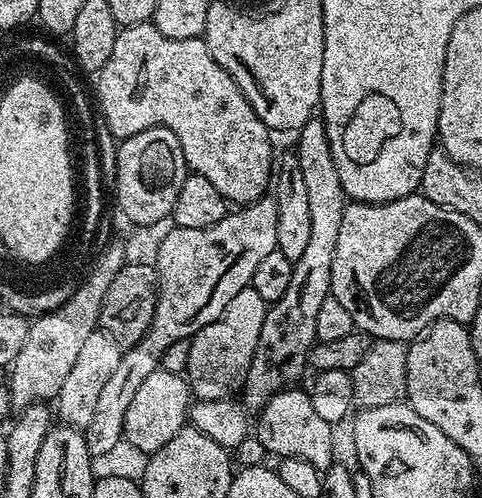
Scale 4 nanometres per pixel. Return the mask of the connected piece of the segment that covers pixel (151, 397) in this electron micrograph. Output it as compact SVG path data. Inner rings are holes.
M161 369L153 371L145 381L136 389L128 413L124 413L124 429L122 438L131 443L138 451L143 451L143 456L149 457L160 450L182 427L187 426L192 402L192 392L185 374L177 375Z

